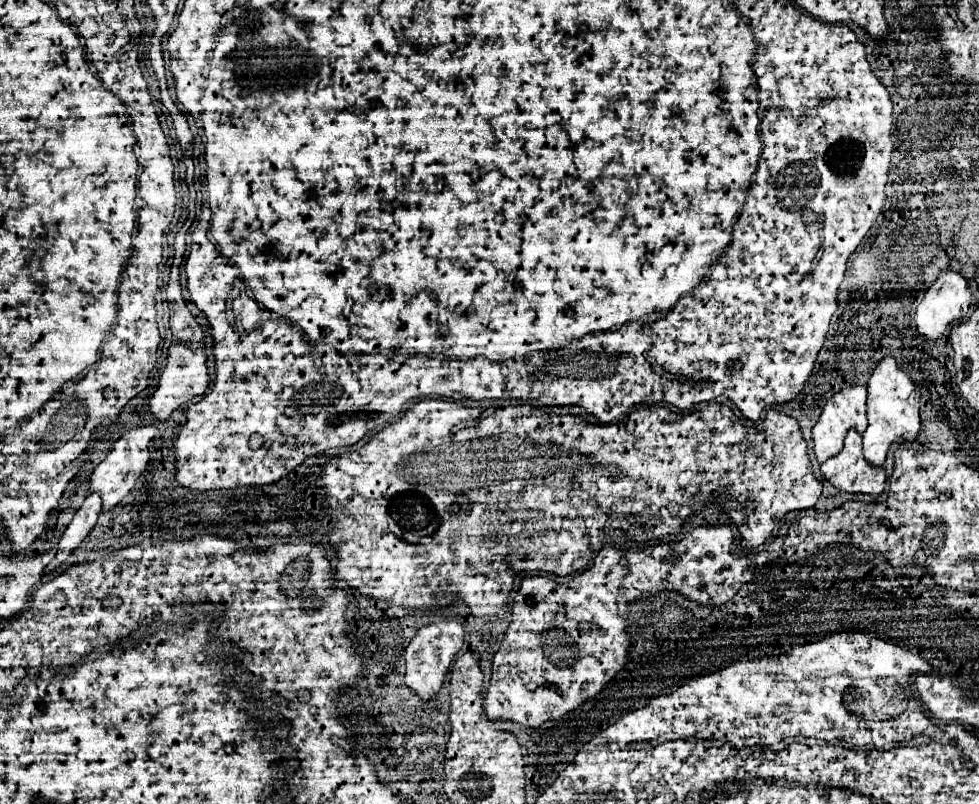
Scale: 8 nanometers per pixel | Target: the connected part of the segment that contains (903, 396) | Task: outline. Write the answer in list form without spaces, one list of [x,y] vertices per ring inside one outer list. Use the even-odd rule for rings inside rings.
[[[887,355],[875,367],[867,383],[867,419],[869,427],[863,433],[863,453],[873,465],[883,465],[889,445],[897,439],[915,439],[919,433],[919,389],[911,377],[897,365],[893,355]]]

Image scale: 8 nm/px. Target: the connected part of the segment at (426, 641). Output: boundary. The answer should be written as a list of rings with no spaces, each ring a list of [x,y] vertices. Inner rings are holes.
[[[441,615],[433,623],[417,629],[415,637],[411,639],[411,643],[405,649],[405,663],[407,663],[405,683],[407,683],[407,687],[411,687],[423,699],[431,699],[439,691],[455,653],[459,653],[459,649],[463,647],[463,635],[465,635],[465,631],[463,631],[463,623],[461,623],[459,615],[455,615],[455,617]]]

